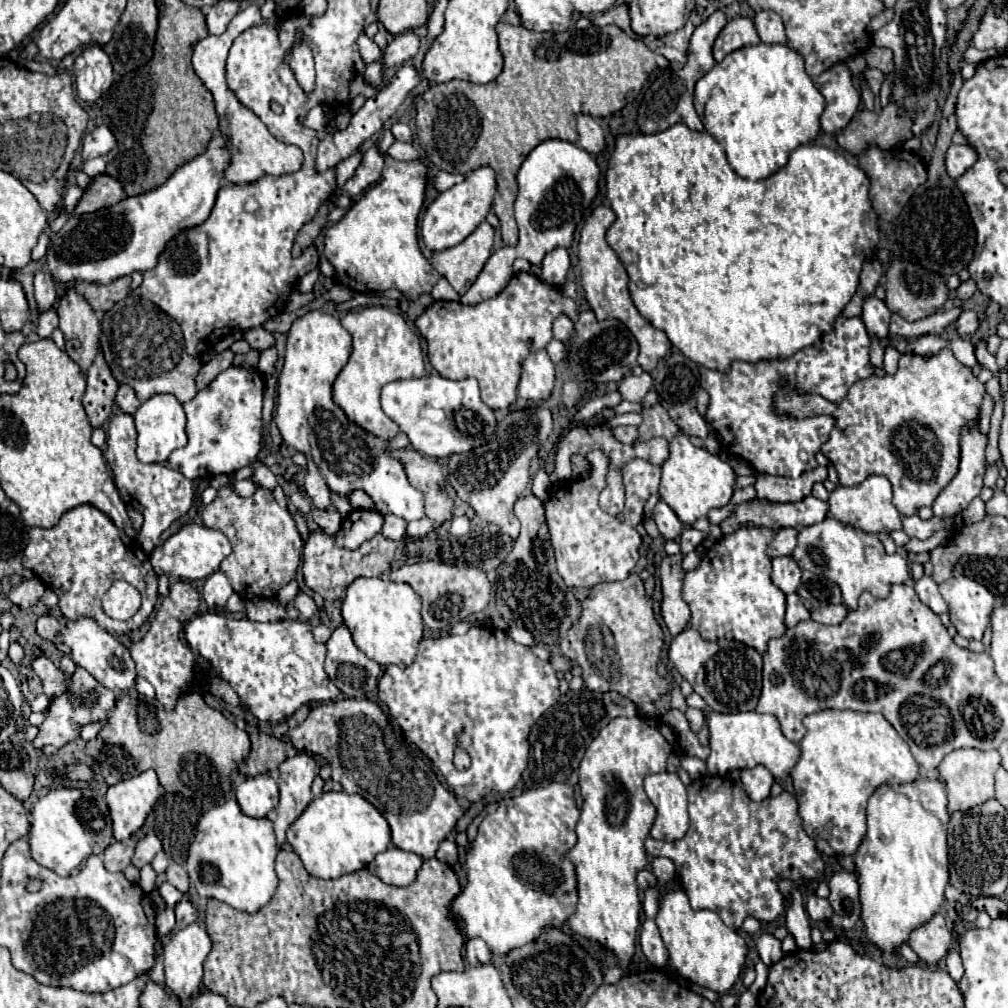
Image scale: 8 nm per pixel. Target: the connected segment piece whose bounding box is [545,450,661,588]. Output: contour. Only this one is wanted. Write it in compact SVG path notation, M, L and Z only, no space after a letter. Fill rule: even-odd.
M591 450L585 458L591 464L589 478L559 484L561 488L551 492L545 504L545 516L551 544L555 550L557 570L569 588L591 588L599 582L615 582L631 574L639 560L641 546L641 536L635 528L643 522L643 506L647 498L659 490L661 480L659 466L643 462L641 458L633 458L631 462L627 462L623 466L623 486L627 490L627 500L623 508L623 520L617 520L615 516L599 508L599 494L607 486L609 458L603 454L603 450Z

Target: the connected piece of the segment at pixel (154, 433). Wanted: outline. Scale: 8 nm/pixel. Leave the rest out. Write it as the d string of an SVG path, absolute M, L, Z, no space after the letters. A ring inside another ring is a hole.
M157 394L145 400L133 414L137 426L137 458L141 462L165 462L169 454L187 444L185 412L173 394Z

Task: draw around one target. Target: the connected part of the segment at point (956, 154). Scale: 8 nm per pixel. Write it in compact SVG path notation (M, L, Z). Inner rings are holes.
M951 146L947 150L945 156L945 164L947 164L947 174L951 178L959 178L963 172L967 172L975 162L979 160L979 154L975 148L971 146Z

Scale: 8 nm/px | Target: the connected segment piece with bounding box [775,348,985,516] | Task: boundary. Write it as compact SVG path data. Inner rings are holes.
M943 348L937 356L907 356L901 354L899 368L893 376L885 378L865 378L851 386L847 398L843 402L829 402L821 396L801 396L791 390L781 390L775 396L775 406L793 416L817 416L831 414L835 418L835 426L831 430L829 440L823 444L821 452L831 460L839 474L841 486L859 486L867 476L881 474L887 476L893 484L895 506L903 516L917 514L919 508L931 506L939 492L953 480L959 466L959 444L961 444L961 430L965 426L977 426L979 410L985 396L985 384L973 374L973 370L961 364L949 348ZM935 440L941 446L941 462L939 450L935 448Z

